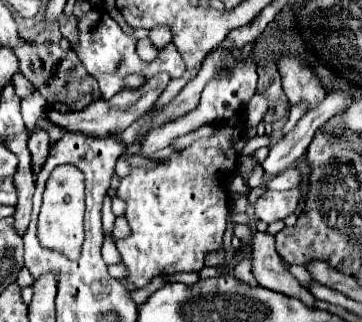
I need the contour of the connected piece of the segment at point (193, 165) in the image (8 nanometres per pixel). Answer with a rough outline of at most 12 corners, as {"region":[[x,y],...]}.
{"region":[[245,120],[211,126],[115,194],[127,280],[199,272],[221,250]]}

